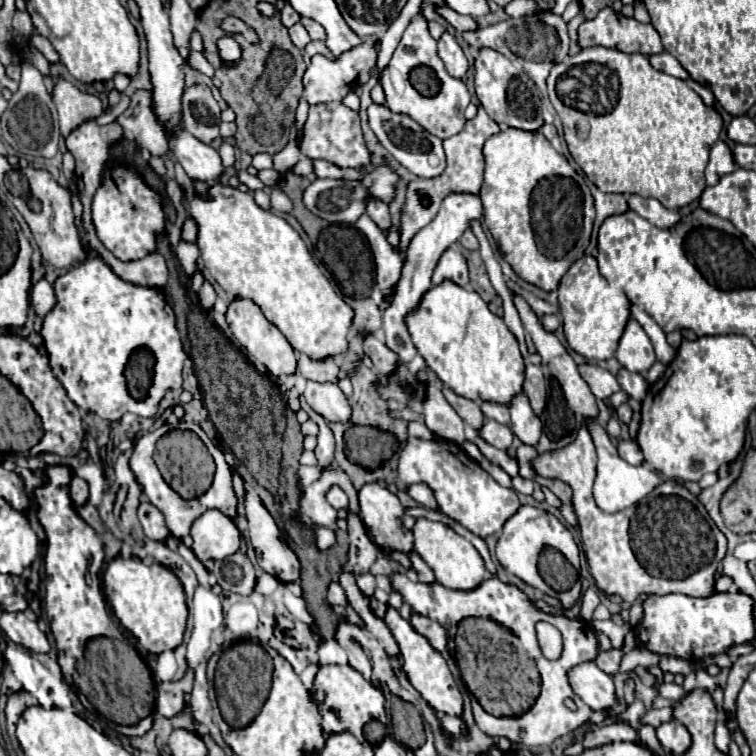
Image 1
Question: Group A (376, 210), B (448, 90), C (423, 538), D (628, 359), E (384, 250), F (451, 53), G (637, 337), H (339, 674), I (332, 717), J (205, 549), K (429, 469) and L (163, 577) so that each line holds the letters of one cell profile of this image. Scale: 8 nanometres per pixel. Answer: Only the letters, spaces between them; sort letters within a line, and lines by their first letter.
A
B
C
D G
E
F
H I
J
K
L

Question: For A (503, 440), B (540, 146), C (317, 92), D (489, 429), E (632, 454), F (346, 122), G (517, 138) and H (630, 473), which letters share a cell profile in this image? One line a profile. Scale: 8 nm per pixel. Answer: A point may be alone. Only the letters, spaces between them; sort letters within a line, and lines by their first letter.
A D
B G
C
E
F
H

